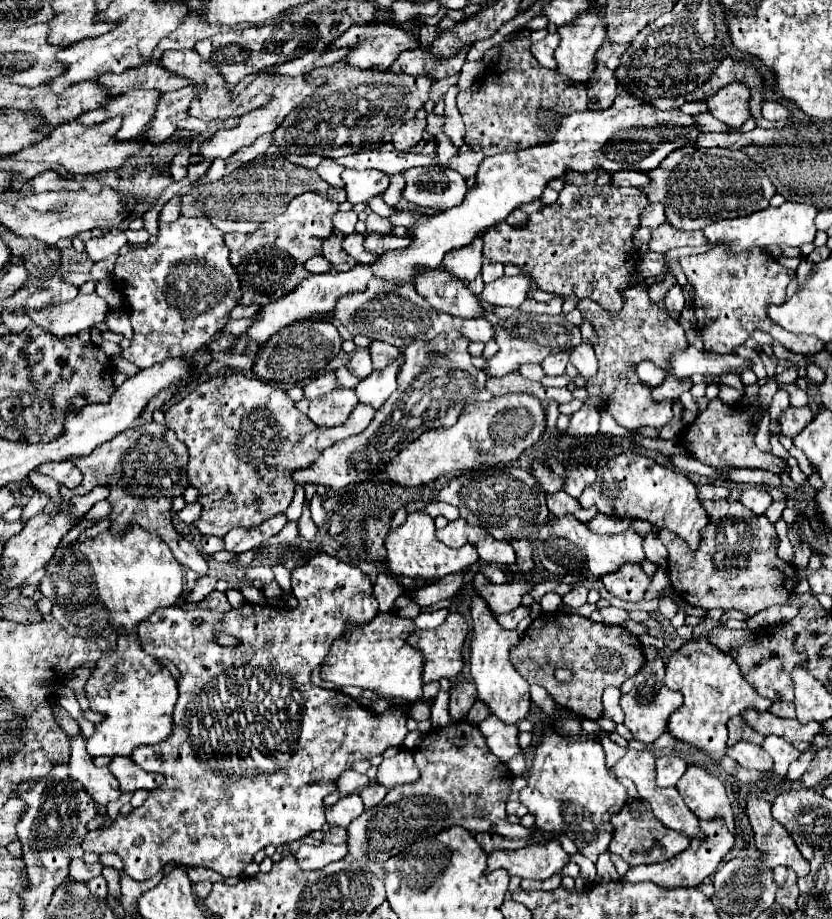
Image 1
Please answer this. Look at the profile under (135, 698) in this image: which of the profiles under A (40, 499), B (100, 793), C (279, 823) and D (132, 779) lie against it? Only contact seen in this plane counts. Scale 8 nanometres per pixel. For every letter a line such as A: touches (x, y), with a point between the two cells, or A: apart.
A: apart
B: touches (87, 750)
C: touches (171, 724)
D: touches (121, 755)

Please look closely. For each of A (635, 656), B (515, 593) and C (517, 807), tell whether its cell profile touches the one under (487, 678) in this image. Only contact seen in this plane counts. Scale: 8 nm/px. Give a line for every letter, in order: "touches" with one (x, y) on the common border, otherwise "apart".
A: touches (514, 665)
B: touches (486, 603)
C: apart

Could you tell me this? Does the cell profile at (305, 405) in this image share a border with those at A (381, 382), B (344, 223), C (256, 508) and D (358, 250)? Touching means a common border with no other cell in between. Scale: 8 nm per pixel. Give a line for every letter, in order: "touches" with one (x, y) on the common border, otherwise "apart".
A: touches (356, 396)
B: apart
C: touches (320, 425)
D: apart

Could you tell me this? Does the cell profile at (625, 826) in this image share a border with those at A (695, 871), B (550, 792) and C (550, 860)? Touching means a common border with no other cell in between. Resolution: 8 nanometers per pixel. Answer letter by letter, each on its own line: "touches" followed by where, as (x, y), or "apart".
A: touches (663, 860)
B: touches (612, 823)
C: apart

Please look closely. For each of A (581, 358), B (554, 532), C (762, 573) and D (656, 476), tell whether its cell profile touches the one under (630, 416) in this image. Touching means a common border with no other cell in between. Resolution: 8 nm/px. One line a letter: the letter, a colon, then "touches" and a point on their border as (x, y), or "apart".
A: touches (597, 360)
B: apart
C: apart
D: apart

